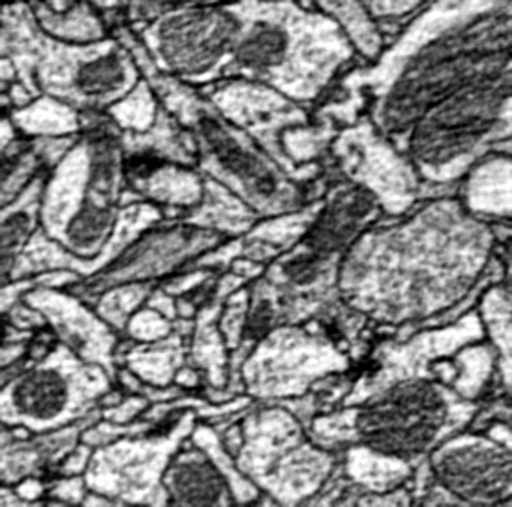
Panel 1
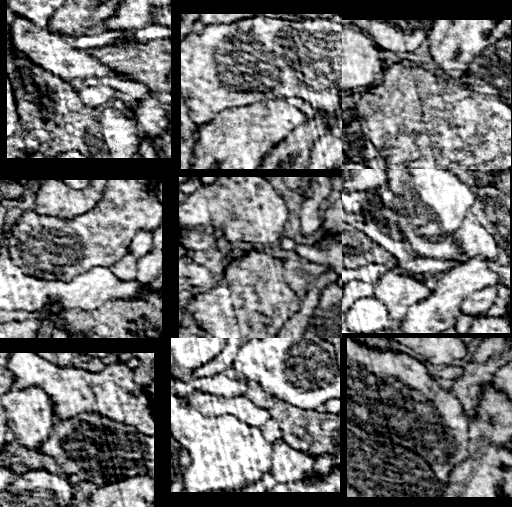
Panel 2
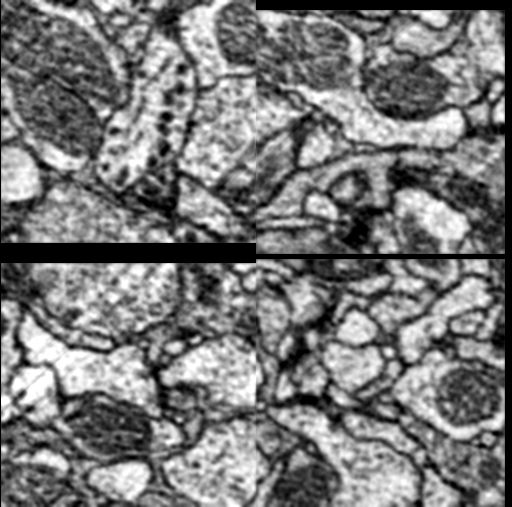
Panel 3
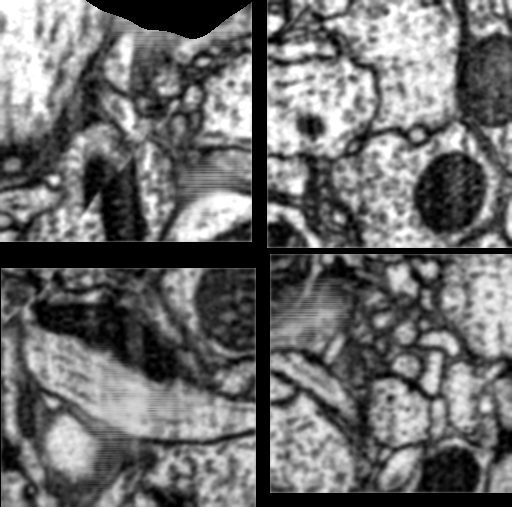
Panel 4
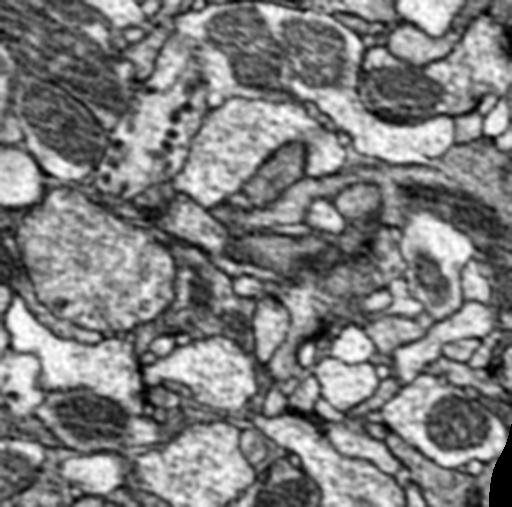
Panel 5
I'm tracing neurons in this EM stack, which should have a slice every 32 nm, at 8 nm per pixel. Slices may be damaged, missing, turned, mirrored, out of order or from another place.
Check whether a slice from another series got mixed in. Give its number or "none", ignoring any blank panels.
4

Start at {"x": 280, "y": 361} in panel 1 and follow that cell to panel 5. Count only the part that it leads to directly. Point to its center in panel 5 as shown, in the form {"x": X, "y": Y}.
{"x": 219, "y": 372}

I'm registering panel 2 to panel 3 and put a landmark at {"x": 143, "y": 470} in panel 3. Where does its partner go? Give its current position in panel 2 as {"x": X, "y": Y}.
{"x": 141, "y": 488}

